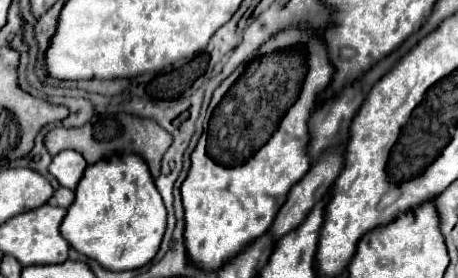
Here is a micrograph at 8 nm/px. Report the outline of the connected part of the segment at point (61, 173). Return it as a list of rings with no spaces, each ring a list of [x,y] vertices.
[[[72,149],[60,151],[56,157],[52,157],[52,163],[50,163],[50,173],[58,179],[58,183],[62,187],[68,187],[72,191],[76,189],[78,181],[82,179],[84,169],[86,169],[84,157]]]

